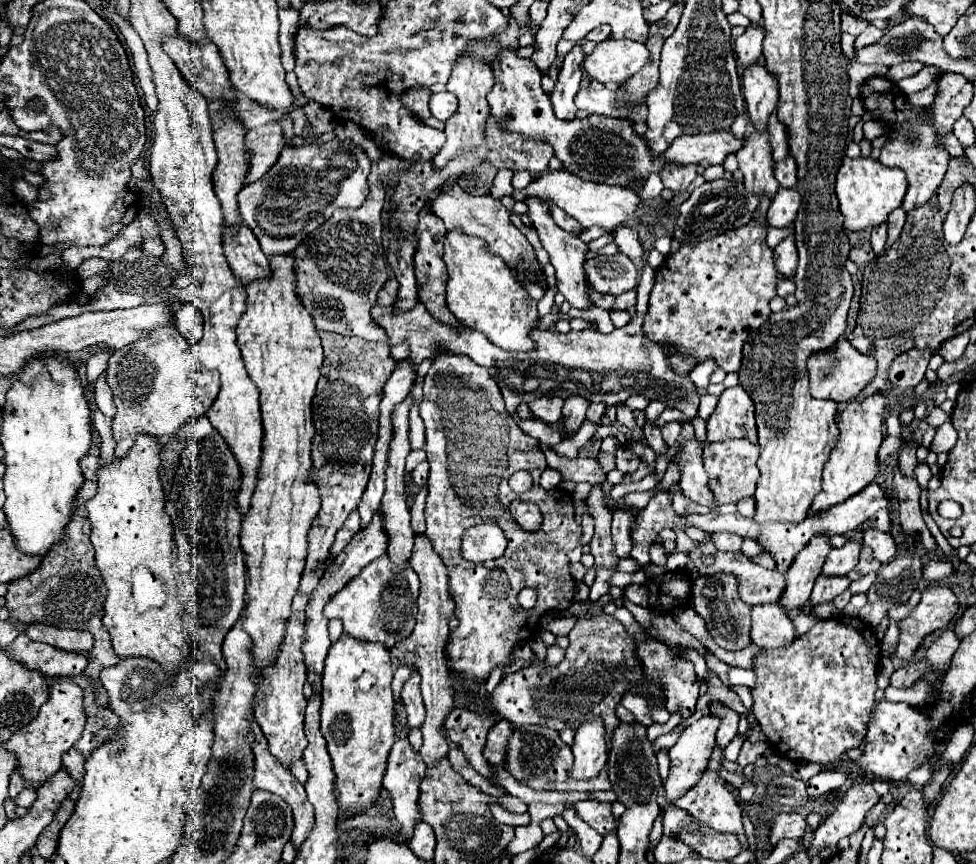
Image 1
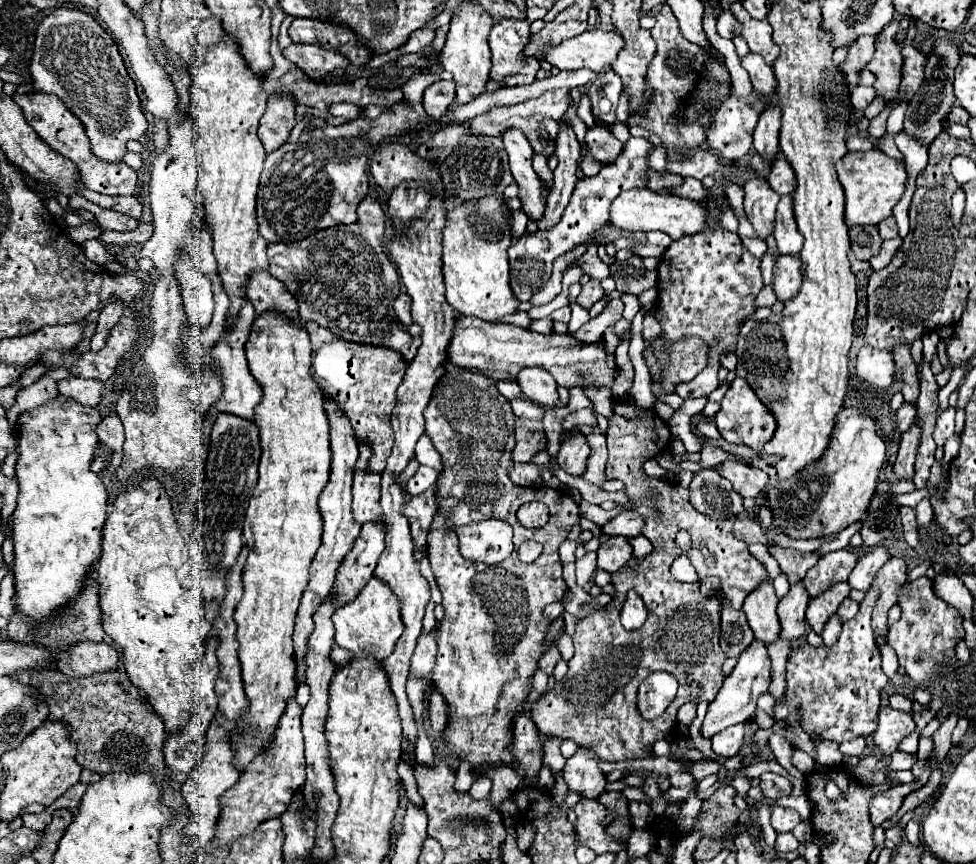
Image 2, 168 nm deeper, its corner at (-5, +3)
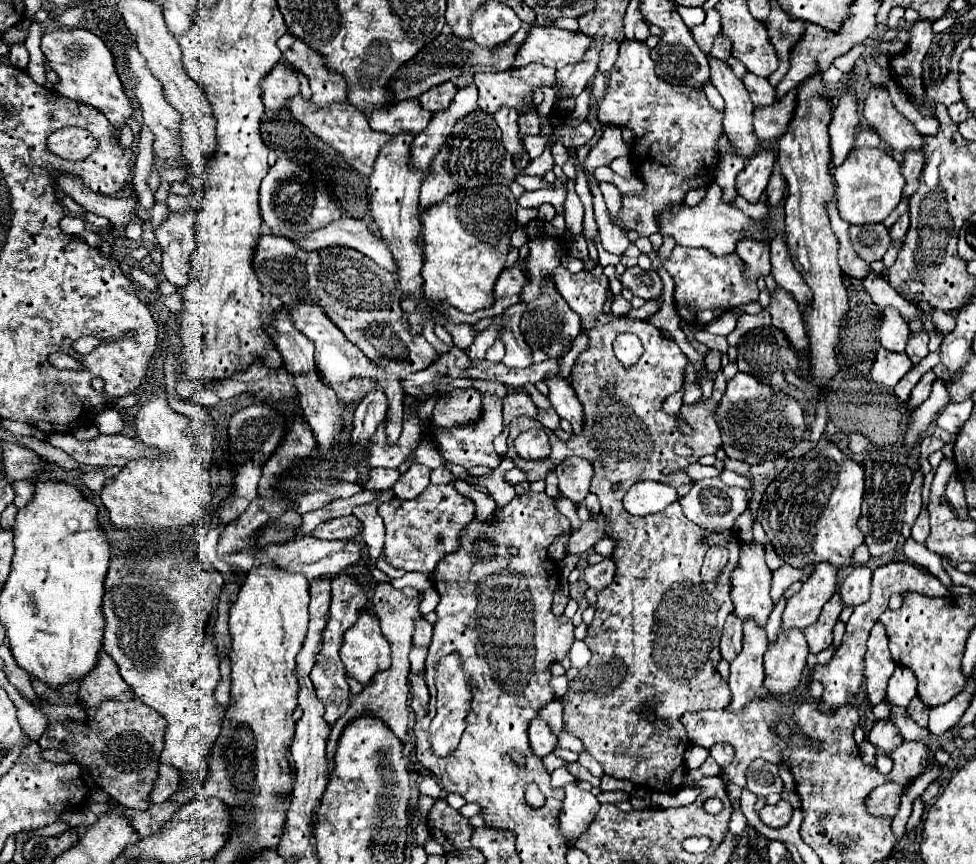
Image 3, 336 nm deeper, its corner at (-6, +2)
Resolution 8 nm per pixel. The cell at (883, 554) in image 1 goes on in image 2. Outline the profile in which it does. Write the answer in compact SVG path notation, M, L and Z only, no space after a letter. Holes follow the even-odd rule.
M876 546L872 552L864 554L864 556L858 560L856 568L852 570L852 574L850 574L850 578L848 578L848 584L850 584L852 588L856 588L856 590L864 590L864 592L866 592L866 590L870 588L876 572L878 572L888 560L890 560L888 548L886 548L886 546Z

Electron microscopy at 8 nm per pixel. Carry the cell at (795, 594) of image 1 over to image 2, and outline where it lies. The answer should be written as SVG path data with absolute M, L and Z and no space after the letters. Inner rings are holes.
M804 580L792 584L788 594L778 604L778 616L780 616L780 626L782 626L780 638L796 640L796 638L804 636L804 632L806 632L804 612L808 608L808 602L810 602L810 596L806 592Z

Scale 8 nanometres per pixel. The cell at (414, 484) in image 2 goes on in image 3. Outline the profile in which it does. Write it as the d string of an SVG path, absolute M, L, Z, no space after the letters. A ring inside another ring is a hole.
M413 463L411 469L407 473L403 473L399 477L399 481L391 487L393 495L399 499L415 499L429 485L429 473L431 473L431 469L427 469L425 465Z

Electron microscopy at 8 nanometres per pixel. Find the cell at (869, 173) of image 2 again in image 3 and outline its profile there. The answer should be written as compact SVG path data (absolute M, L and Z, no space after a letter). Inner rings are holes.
M855 147L843 165L833 169L835 181L835 201L843 221L851 225L867 225L867 223L883 223L889 213L899 205L901 193L905 187L905 179L901 175L899 163L885 149L869 149Z

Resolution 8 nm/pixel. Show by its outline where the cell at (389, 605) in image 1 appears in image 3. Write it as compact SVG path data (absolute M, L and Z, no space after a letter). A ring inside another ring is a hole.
M361 613L357 623L345 633L341 647L341 661L347 677L367 685L375 673L391 663L391 649L379 629L379 619L371 613Z

